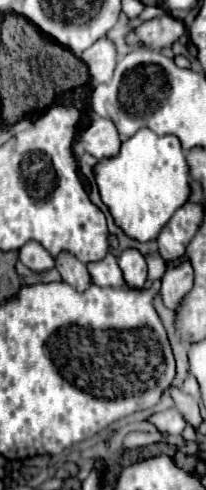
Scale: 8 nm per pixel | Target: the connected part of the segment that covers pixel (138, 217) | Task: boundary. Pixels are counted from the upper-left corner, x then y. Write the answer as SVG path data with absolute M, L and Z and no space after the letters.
M140 129L124 141L118 157L102 159L96 165L96 183L116 223L126 235L138 241L156 239L172 213L182 207L190 195L188 163L180 141L172 135L160 137L150 129Z

